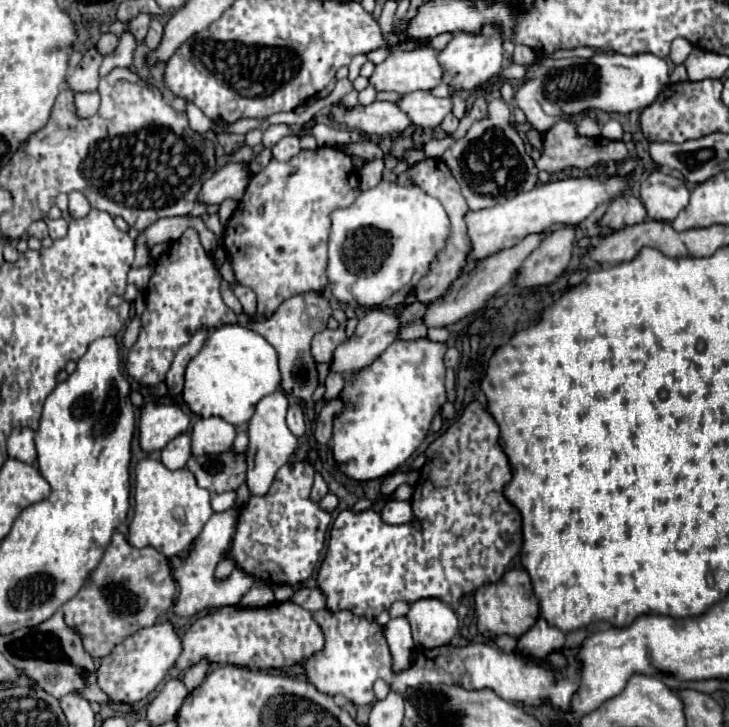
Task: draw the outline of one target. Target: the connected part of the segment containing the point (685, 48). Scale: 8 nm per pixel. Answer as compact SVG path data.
M678 37L678 39L674 39L674 41L672 41L670 59L672 59L676 65L680 65L680 63L684 63L684 61L686 61L686 57L690 55L690 51L692 51L690 41L686 41L684 37Z

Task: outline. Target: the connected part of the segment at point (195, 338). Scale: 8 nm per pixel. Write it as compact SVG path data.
M202 327L202 329L196 331L196 333L192 335L192 339L176 353L176 357L174 357L174 361L172 361L172 367L170 367L168 375L166 375L166 385L168 385L168 389L170 389L170 395L180 395L180 393L182 393L186 365L188 365L188 361L190 361L194 355L198 355L198 351L202 349L208 333L210 333L210 331L208 331L206 327Z

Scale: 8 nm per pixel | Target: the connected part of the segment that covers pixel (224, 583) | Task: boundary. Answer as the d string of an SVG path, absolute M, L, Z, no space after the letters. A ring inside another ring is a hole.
M230 507L228 511L222 511L222 513L212 513L212 517L204 525L202 533L196 537L192 551L186 557L172 557L170 559L172 575L176 577L176 581L180 585L180 597L178 597L178 603L174 607L174 613L176 615L180 615L180 617L192 617L194 613L198 613L202 609L208 609L208 607L238 605L240 599L254 585L262 583L262 579L258 579L254 575L248 575L240 567L236 567L226 579L214 577L216 565L225 556L232 541L236 523L238 523L238 515L240 515L240 509L238 507Z

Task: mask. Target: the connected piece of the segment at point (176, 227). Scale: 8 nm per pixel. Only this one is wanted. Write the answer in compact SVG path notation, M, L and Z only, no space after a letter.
M182 215L182 217L166 217L166 219L158 219L156 223L152 223L152 227L144 229L140 233L140 237L135 240L135 258L134 267L144 267L148 265L148 253L154 245L158 243L172 243L176 241L188 227L194 227L200 231L202 235L202 245L212 251L216 249L216 235L208 229L202 221L202 217L190 217L190 215Z

